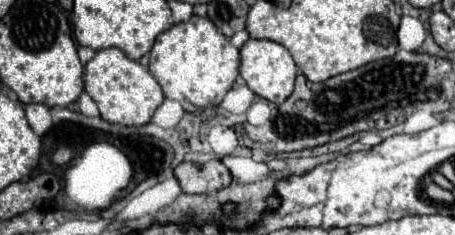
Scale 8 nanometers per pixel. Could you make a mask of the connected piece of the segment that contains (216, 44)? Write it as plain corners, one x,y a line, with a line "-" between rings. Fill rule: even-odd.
192,16
186,22
174,24
156,38
154,48
150,50
150,72
162,86
165,97
180,102
186,112
212,106
218,96
232,88
238,68
238,48
210,24
210,18
202,16

